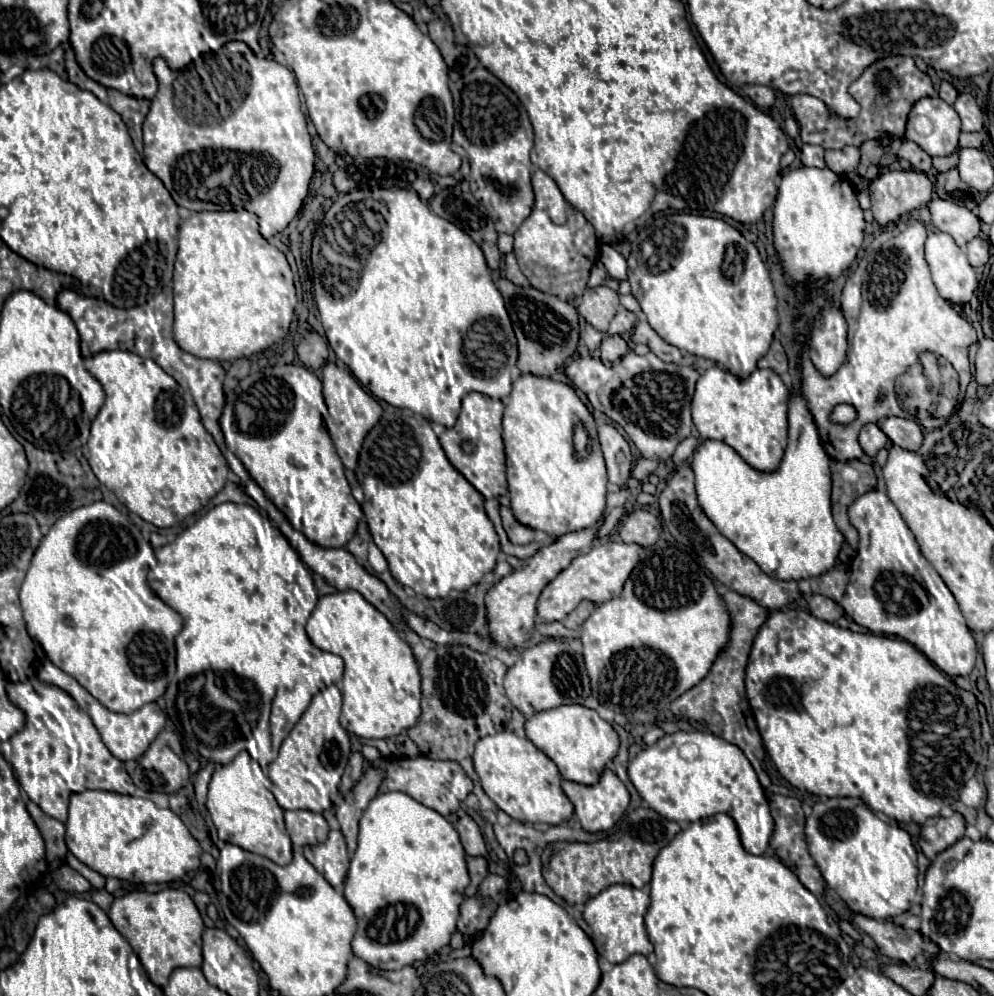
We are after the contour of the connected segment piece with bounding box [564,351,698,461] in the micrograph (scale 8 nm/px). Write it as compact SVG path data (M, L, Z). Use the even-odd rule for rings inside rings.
M628 351L612 367L606 367L594 357L574 355L564 373L588 397L596 411L608 415L626 431L644 459L670 459L676 445L692 431L690 401L698 381L698 373L692 367L664 363L652 351L642 357ZM602 369L610 369L612 377L606 371L602 373Z

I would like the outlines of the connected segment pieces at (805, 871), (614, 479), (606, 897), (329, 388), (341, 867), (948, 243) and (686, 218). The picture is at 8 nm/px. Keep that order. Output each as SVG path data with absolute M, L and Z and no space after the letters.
M770 795L770 813L774 817L774 833L770 839L770 847L780 857L780 861L798 875L798 879L804 883L804 887L808 887L816 897L820 897L824 891L822 877L820 877L820 871L818 871L814 859L808 853L808 845L806 845L806 837L804 837L804 825L802 825L800 801L792 799L792 797Z
M610 423L598 425L598 437L608 467L608 481L612 485L624 487L626 481L630 479L630 469L634 463L628 441Z
M610 885L608 889L592 897L584 909L584 921L592 929L592 941L596 945L598 955L600 957L604 955L612 965L626 961L634 953L650 955L654 947L644 927L644 915L648 907L650 907L650 895L632 885Z
M326 363L324 365L324 401L326 401L326 407L330 411L330 417L334 419L334 429L330 433L332 441L334 441L334 447L344 463L344 471L346 471L346 479L352 487L358 485L356 481L356 475L354 475L354 469L356 469L356 463L358 463L358 453L362 449L362 441L364 437L368 435L368 431L380 421L382 417L382 407L378 405L378 401L366 393L360 383L346 371L338 369L334 363Z
M330 831L328 841L322 845L304 847L304 857L314 865L318 873L324 875L332 887L340 887L344 883L350 857L340 831Z
M932 231L926 239L926 261L938 293L956 305L968 303L978 287L976 273L968 257L948 233Z
M693 213L662 217L652 227L650 239L658 247L656 255L652 255L646 265L640 265L638 261L634 263L632 257L628 267L632 295L640 303L650 327L680 351L716 361L738 379L746 379L756 369L758 359L768 353L774 331L778 329L778 299L774 295L770 271L756 245L746 241L740 231L726 221Z

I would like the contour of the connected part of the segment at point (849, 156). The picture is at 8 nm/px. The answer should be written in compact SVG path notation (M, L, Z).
M844 147L840 151L826 151L826 165L838 175L846 175L854 171L860 163L860 149L858 147Z

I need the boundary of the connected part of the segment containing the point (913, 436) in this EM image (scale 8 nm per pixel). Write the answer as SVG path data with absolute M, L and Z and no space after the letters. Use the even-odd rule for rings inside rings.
M888 417L882 421L880 429L892 439L894 445L900 445L908 451L918 451L922 443L922 429L916 421L900 419L900 417Z

